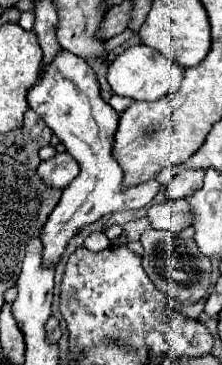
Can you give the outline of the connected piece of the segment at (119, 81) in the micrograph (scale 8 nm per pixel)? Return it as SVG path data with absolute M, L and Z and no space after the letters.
M133 45L125 49L121 55L117 55L109 63L107 81L117 95L131 97L135 101L155 101L171 91L175 91L183 81L183 67L175 65L175 61L163 57L163 53L151 49L149 45Z

